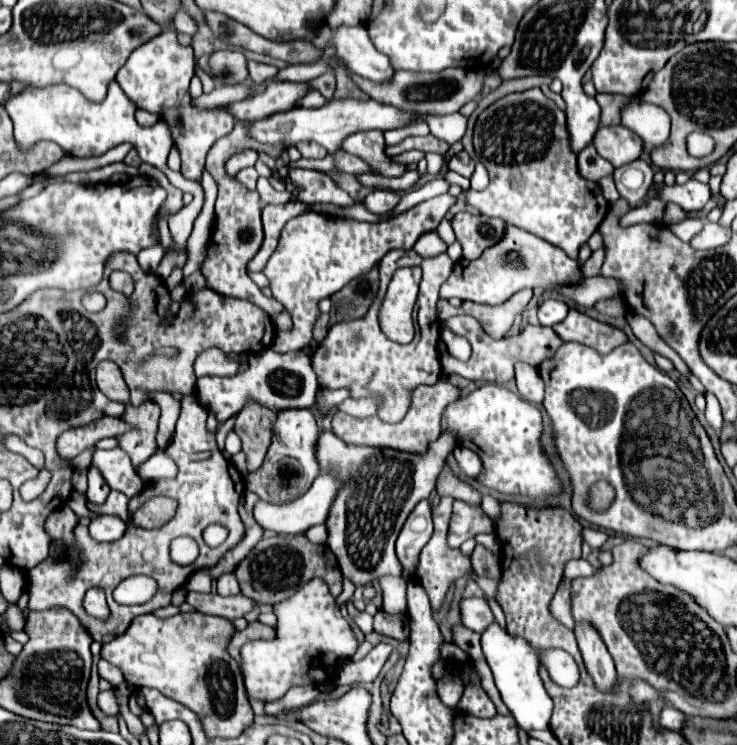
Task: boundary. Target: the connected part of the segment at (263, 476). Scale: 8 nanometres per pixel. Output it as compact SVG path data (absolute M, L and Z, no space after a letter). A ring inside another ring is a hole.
M282 409L276 413L278 419L272 427L272 445L264 457L262 467L248 475L248 489L254 491L262 501L270 503L288 503L292 499L298 499L304 495L304 491L310 489L318 475L318 463L314 459L314 447L308 447L308 421L302 417L302 411L298 409ZM298 445L302 449L298 449Z

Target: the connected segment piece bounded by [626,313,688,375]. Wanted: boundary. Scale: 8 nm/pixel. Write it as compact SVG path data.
M626 313L626 319L628 319L628 323L630 323L634 335L636 335L644 345L648 345L652 351L658 351L660 355L672 359L674 367L676 367L682 375L688 375L688 367L684 365L684 361L680 359L680 355L660 339L660 335L656 333L654 325L652 325L646 317L640 317L640 315L636 315L636 313Z

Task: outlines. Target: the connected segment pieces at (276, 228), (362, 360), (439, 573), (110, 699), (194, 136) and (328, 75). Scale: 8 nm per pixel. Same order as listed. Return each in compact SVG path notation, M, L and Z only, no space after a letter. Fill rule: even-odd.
M294 201L294 203L288 203L288 205L266 205L262 209L264 241L262 241L260 251L248 263L248 273L262 271L262 267L266 266L268 259L274 253L276 245L278 245L278 237L280 237L280 231L284 227L284 223L292 217L298 217L300 213L306 213L306 211L308 211L308 205L300 203L300 201Z
M390 251L380 261L380 289L368 313L356 321L336 323L328 329L328 335L312 353L312 369L318 377L322 389L342 389L348 387L356 397L380 395L380 419L388 423L398 423L404 419L408 411L408 399L414 387L418 385L434 385L440 379L442 367L438 361L438 339L440 339L440 323L436 317L436 303L440 299L440 285L450 275L454 263L446 253L436 259L422 259L414 251ZM410 257L416 259L416 265L422 267L422 287L416 301L416 337L408 345L400 345L390 341L378 325L378 309L386 293L386 285L390 283L394 271L398 269L398 259Z
M440 497L440 503L432 509L432 519L434 519L434 535L432 539L424 545L422 553L420 553L420 563L418 563L418 569L414 573L414 579L416 583L420 583L426 591L428 591L428 597L430 597L430 603L432 603L432 609L440 609L444 597L446 597L446 591L448 587L458 579L462 577L464 573L468 573L470 569L470 557L466 557L460 549L452 549L448 547L448 523L450 523L450 517L452 517L452 503L454 503L454 497Z
M114 689L100 691L100 695L98 695L98 707L106 715L118 715L118 701L116 701L116 695L114 695Z
M164 29L154 39L136 47L126 61L126 65L118 71L116 81L122 91L136 103L136 107L160 113L162 121L170 125L174 145L178 145L182 155L180 173L186 179L198 181L204 171L206 153L210 147L224 135L228 135L234 127L234 117L220 109L196 109L190 105L188 85L195 74L195 56L192 47L182 47L176 41L176 31Z
M326 71L324 75L320 75L318 79L314 79L314 81L310 81L310 83L312 83L312 87L314 87L316 91L320 91L320 93L326 97L326 101L332 99L334 87L336 87L336 77L334 77L332 71Z

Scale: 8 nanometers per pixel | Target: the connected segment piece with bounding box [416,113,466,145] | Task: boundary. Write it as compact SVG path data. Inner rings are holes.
M452 113L452 115L422 115L422 117L416 117L416 119L422 119L428 123L430 127L430 133L436 135L438 139L444 139L448 141L450 145L460 141L464 131L466 131L466 117L460 115L460 113Z

